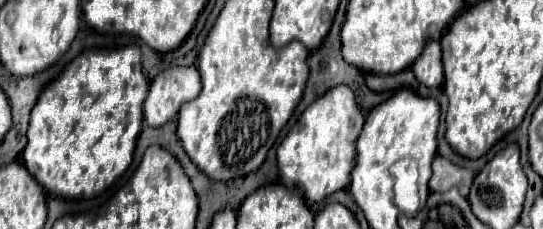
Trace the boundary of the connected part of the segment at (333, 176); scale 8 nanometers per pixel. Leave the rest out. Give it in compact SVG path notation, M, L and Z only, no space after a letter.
M347 85L327 89L317 101L313 101L297 119L293 129L277 147L277 165L283 185L299 187L309 201L323 201L331 193L349 185L349 173L353 169L355 141L365 123L353 91Z

